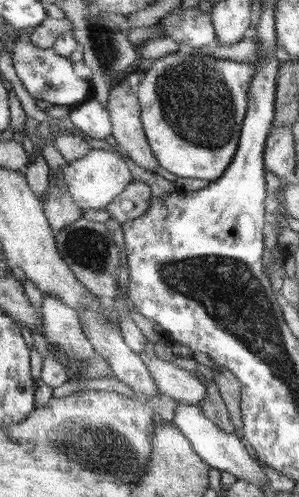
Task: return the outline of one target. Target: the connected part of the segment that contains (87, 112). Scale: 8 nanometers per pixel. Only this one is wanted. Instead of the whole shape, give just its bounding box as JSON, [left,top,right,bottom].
[68,97,112,140]

